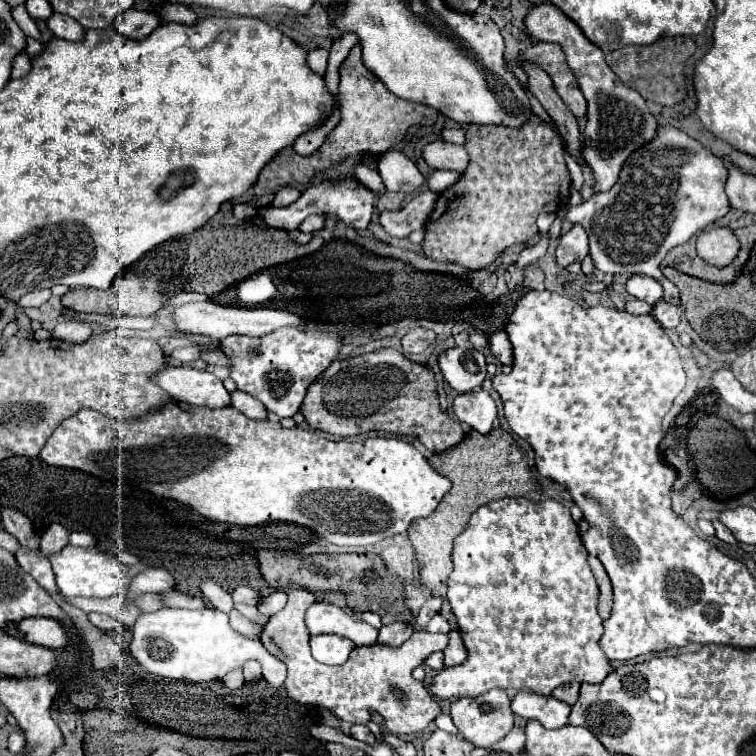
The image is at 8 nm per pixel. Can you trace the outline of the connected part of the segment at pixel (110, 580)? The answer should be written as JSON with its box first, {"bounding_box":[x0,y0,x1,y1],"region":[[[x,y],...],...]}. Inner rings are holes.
{"bounding_box":[46,546,124,598],"region":[[[64,546],[60,552],[48,552],[46,558],[52,564],[56,586],[64,596],[88,596],[88,598],[108,598],[116,594],[116,590],[122,584],[124,570],[118,562],[118,558],[110,552],[100,552],[98,548],[76,548],[76,546]]]}

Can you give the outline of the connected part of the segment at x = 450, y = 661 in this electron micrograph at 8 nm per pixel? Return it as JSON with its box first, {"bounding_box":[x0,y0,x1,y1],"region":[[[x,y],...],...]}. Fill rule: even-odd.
{"bounding_box":[444,630,468,668],"region":[[[452,630],[452,632],[450,632],[450,642],[448,642],[446,650],[444,650],[444,666],[446,666],[446,668],[456,666],[456,664],[464,662],[466,656],[468,656],[468,652],[466,652],[466,648],[464,648],[464,644],[462,644],[460,634],[458,634],[456,630]]]}

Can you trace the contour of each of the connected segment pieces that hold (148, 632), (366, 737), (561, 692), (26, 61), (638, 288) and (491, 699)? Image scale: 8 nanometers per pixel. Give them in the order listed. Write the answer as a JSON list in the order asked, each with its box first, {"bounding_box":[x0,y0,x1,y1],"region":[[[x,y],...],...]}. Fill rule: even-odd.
[{"bounding_box":[130,608,286,688],"region":[[[166,608],[166,612],[144,614],[138,618],[136,640],[130,644],[130,654],[148,672],[190,682],[212,682],[222,680],[228,672],[238,670],[248,660],[258,660],[264,670],[264,680],[272,688],[280,688],[286,680],[286,664],[274,658],[260,640],[250,640],[238,634],[228,624],[228,614],[202,608],[202,610],[180,610]]]},{"bounding_box":[350,724,376,744],"region":[[[358,724],[352,726],[350,736],[356,738],[356,740],[360,740],[360,742],[366,742],[366,744],[376,744],[376,738],[374,738],[374,734],[370,732],[368,726],[358,726]]]},{"bounding_box":[554,682,580,704],"region":[[[570,682],[566,686],[560,686],[558,690],[554,690],[554,698],[558,700],[564,700],[566,704],[576,704],[578,700],[578,694],[580,694],[580,684],[578,682]]]},{"bounding_box":[12,52,30,78],"region":[[[20,52],[18,56],[14,56],[14,62],[12,62],[12,78],[22,78],[22,76],[26,76],[28,74],[28,70],[30,70],[30,58],[28,58],[28,54],[24,54],[24,52]]]},{"bounding_box":[626,274,662,306],"region":[[[640,274],[632,276],[626,282],[626,292],[632,298],[648,302],[650,306],[654,306],[658,300],[662,300],[662,286],[656,280],[652,280],[650,276],[640,276]]]},{"bounding_box":[450,690,514,748],"region":[[[490,690],[478,698],[458,698],[450,704],[450,716],[460,734],[480,748],[492,748],[514,728],[514,714],[510,710],[510,696],[504,690]]]}]

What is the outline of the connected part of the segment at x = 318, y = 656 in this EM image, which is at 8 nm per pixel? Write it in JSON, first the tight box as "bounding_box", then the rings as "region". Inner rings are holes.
{"bounding_box":[310,634,354,666],"region":[[[320,634],[310,638],[312,644],[312,656],[314,660],[328,664],[328,666],[340,666],[348,660],[348,654],[354,650],[354,644],[342,636],[334,634]]]}

